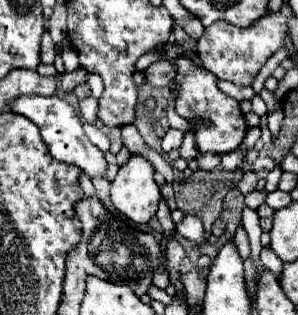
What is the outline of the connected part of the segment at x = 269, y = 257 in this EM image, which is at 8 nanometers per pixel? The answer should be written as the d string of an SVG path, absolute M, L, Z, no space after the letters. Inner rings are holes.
M264 246L264 248L262 248L262 252L260 252L260 262L262 262L262 266L266 266L268 270L272 270L276 278L280 278L280 274L282 274L282 260L276 258L272 246Z

